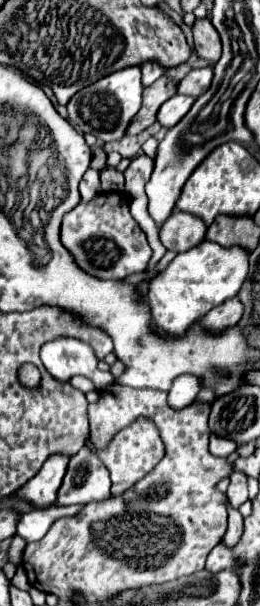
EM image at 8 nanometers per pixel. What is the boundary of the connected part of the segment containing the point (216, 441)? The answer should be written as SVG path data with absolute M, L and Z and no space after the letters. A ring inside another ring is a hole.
M211 434L209 452L211 452L213 456L225 456L225 458L227 458L231 452L235 452L235 448L237 448L237 444L235 444L233 440L223 440L221 436Z

